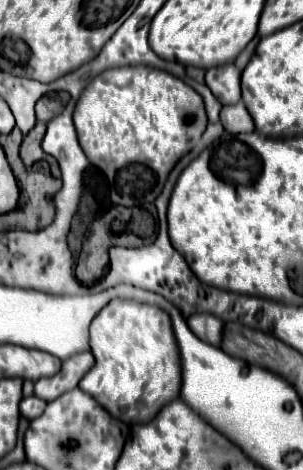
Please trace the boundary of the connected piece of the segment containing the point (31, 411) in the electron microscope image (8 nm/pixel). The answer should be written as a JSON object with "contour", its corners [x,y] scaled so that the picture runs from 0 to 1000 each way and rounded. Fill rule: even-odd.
{"contour":[[[102,843],[102,847],[76,847],[69,851],[69,881],[89,889],[89,894],[116,894],[116,885],[135,885],[142,872],[149,872],[149,855],[122,843]]]}

